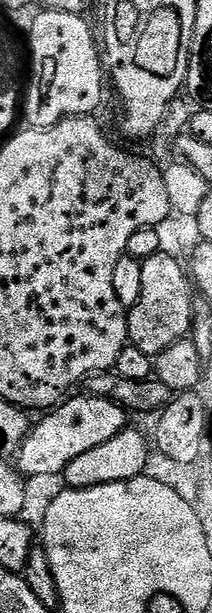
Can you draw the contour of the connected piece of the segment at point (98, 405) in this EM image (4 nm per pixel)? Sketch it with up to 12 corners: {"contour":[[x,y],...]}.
{"contour":[[101,396],[65,399],[20,447],[25,477],[59,477],[130,419]]}

